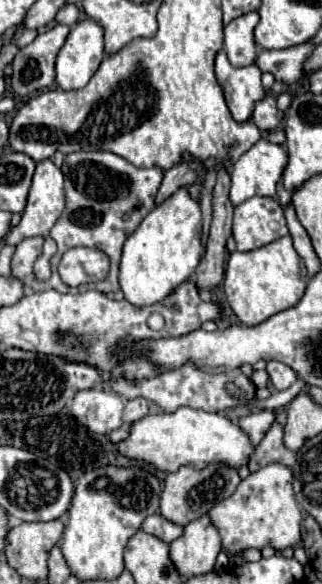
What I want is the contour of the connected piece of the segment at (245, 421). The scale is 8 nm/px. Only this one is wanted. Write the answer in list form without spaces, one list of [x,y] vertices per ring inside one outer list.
[[[261,409],[257,413],[241,415],[237,421],[239,421],[239,427],[251,437],[251,443],[253,445],[259,445],[259,441],[263,439],[263,435],[269,431],[269,427],[275,421],[275,411]]]

